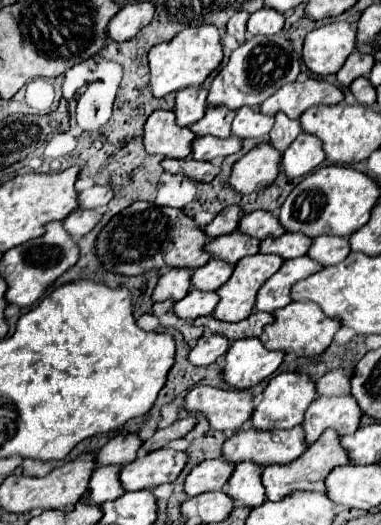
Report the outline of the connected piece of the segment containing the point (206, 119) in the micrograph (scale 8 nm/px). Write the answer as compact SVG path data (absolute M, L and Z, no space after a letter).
M220 105L220 107L208 107L206 115L194 123L190 129L198 135L216 135L216 137L230 137L230 127L232 127L232 119L234 119L234 111Z

